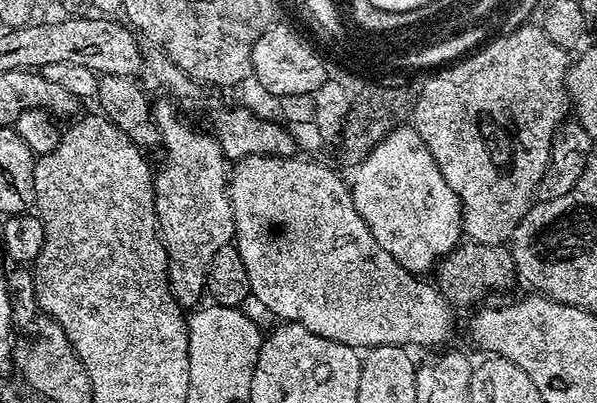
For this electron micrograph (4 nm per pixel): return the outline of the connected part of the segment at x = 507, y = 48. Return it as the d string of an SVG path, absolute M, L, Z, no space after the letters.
M524 23L519 25L517 28L510 29L508 31L502 32L500 35L494 36L492 40L490 40L488 43L482 44L480 48L478 48L476 51L470 52L468 56L464 58L463 62L465 62L465 65L461 65L462 63L457 63L454 64L452 67L445 67L442 68L440 71L437 71L442 71L442 73L437 73L434 75L434 77L432 77L432 75L426 76L425 85L422 88L422 93L419 95L419 103L415 103L415 125L420 125L421 133L424 134L426 141L428 141L428 149L432 150L432 153L437 154L437 159L442 165L443 178L446 179L447 183L451 187L451 190L453 190L455 195L457 195L459 200L461 200L461 223L463 226L464 236L468 238L468 240L478 241L479 244L504 245L506 244L506 242L510 240L510 238L512 238L513 232L515 231L515 227L519 224L519 222L521 222L521 220L523 219L523 215L527 215L527 211L529 210L530 205L534 204L535 194L537 192L537 184L539 184L539 182L541 181L542 175L545 174L545 168L547 168L547 166L549 165L549 150L553 148L553 134L557 132L558 125L560 125L562 121L566 120L568 113L565 112L570 112L571 109L569 86L567 84L569 80L569 67L571 64L571 57L569 57L570 54L566 52L566 50L560 49L558 45L556 45L555 43L551 43L551 39L547 39L547 35L541 29L540 24L531 24L532 23Z

